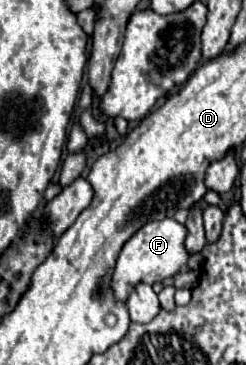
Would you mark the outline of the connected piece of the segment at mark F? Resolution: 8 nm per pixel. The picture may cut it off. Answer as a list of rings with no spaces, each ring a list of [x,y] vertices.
[[[175,218],[153,220],[153,222],[147,222],[141,230],[137,230],[125,242],[125,246],[117,258],[117,266],[115,266],[113,282],[111,282],[115,296],[121,302],[125,302],[127,294],[131,292],[131,286],[137,286],[139,282],[145,282],[145,284],[163,282],[165,278],[181,272],[189,260],[189,252],[185,248],[185,238],[187,238],[187,228],[183,224],[179,224]]]

